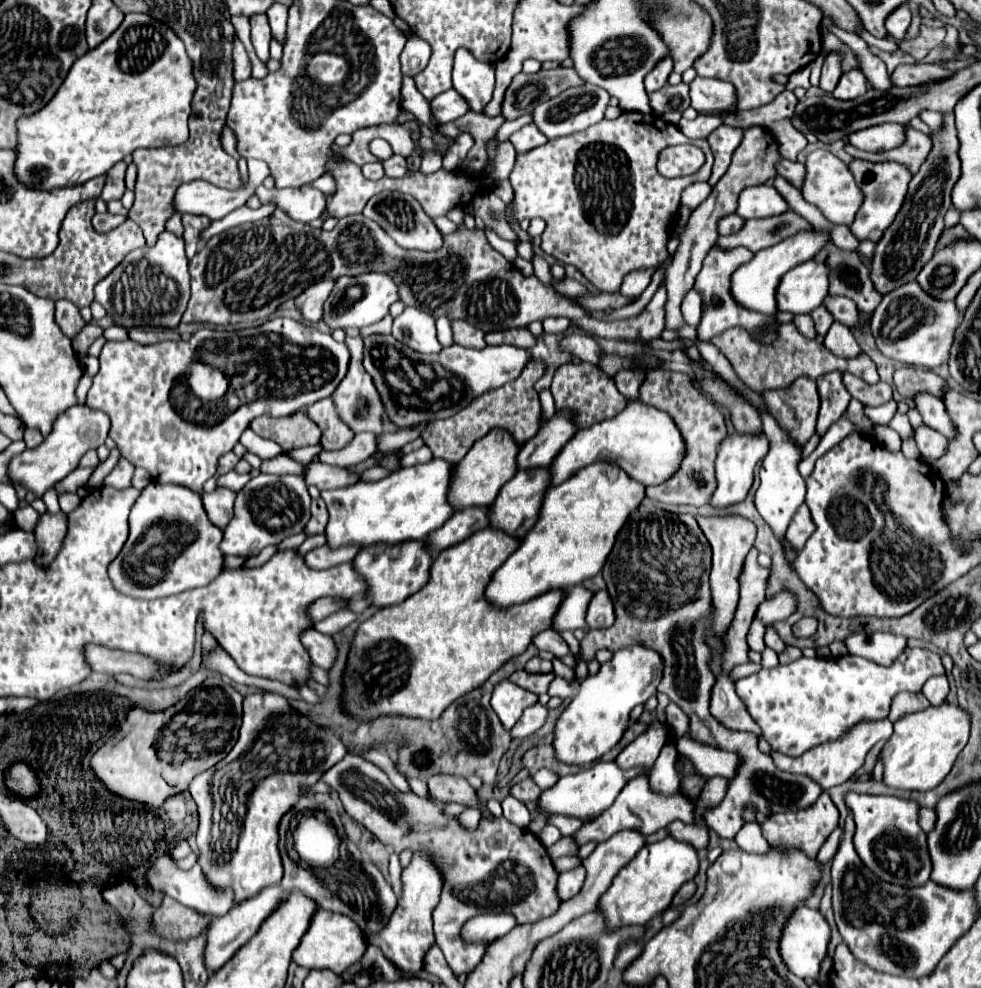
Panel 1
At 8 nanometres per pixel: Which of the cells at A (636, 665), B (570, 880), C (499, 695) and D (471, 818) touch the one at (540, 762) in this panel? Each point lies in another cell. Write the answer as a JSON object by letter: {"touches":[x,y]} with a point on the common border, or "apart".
{"A":{"touches":[563,761]},"B":"apart","C":"apart","D":"apart"}

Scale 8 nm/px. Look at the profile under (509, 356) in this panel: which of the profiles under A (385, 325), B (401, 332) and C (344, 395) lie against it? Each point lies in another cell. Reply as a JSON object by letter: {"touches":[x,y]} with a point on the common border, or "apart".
{"A":{"touches":[377,333]},"B":{"touches":[413,349]},"C":{"touches":[375,386]}}

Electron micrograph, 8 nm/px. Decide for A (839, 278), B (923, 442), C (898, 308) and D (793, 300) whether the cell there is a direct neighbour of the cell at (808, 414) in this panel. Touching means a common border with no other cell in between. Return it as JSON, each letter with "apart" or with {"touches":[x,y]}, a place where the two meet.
{"A":"apart","B":"apart","C":"apart","D":"apart"}

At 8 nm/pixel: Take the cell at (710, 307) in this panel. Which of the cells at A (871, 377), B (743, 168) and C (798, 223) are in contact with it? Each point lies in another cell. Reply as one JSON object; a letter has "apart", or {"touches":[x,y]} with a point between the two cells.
{"A":{"touches":[732,327]},"B":{"touches":[701,266]},"C":{"touches":[735,247]}}

